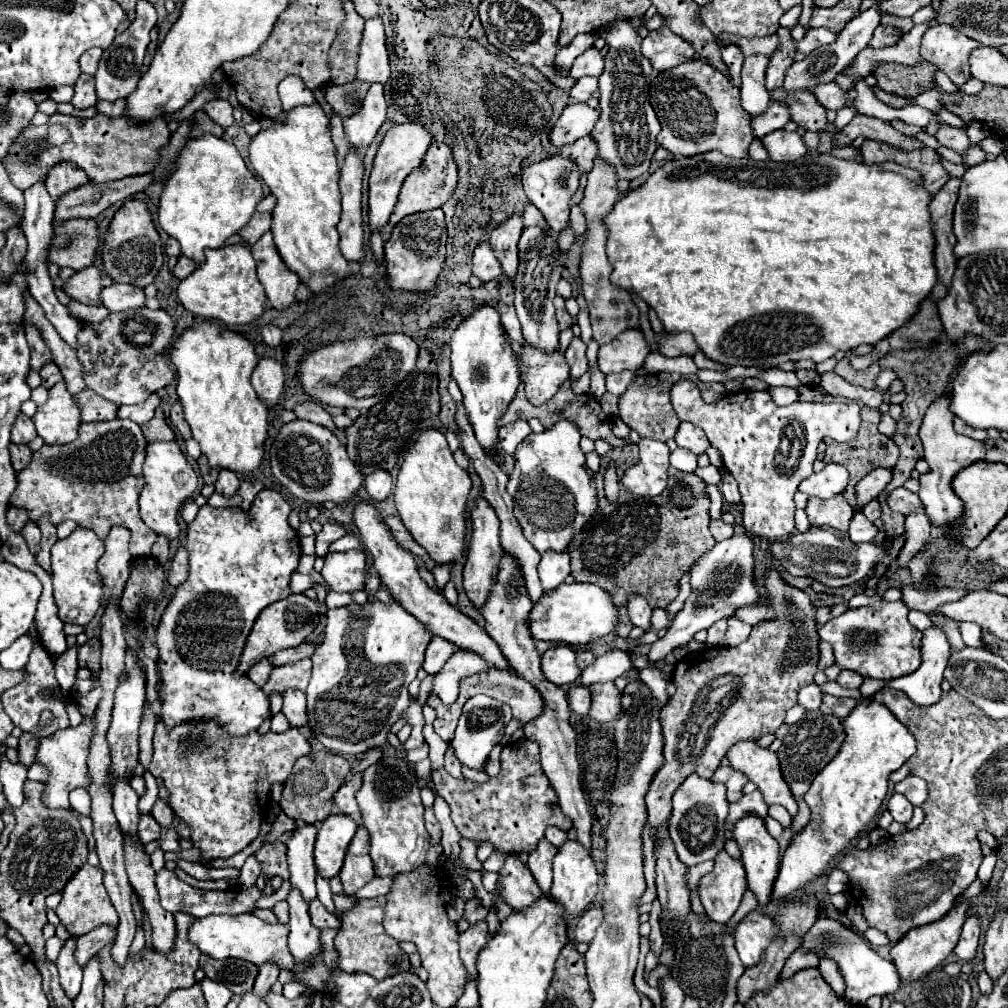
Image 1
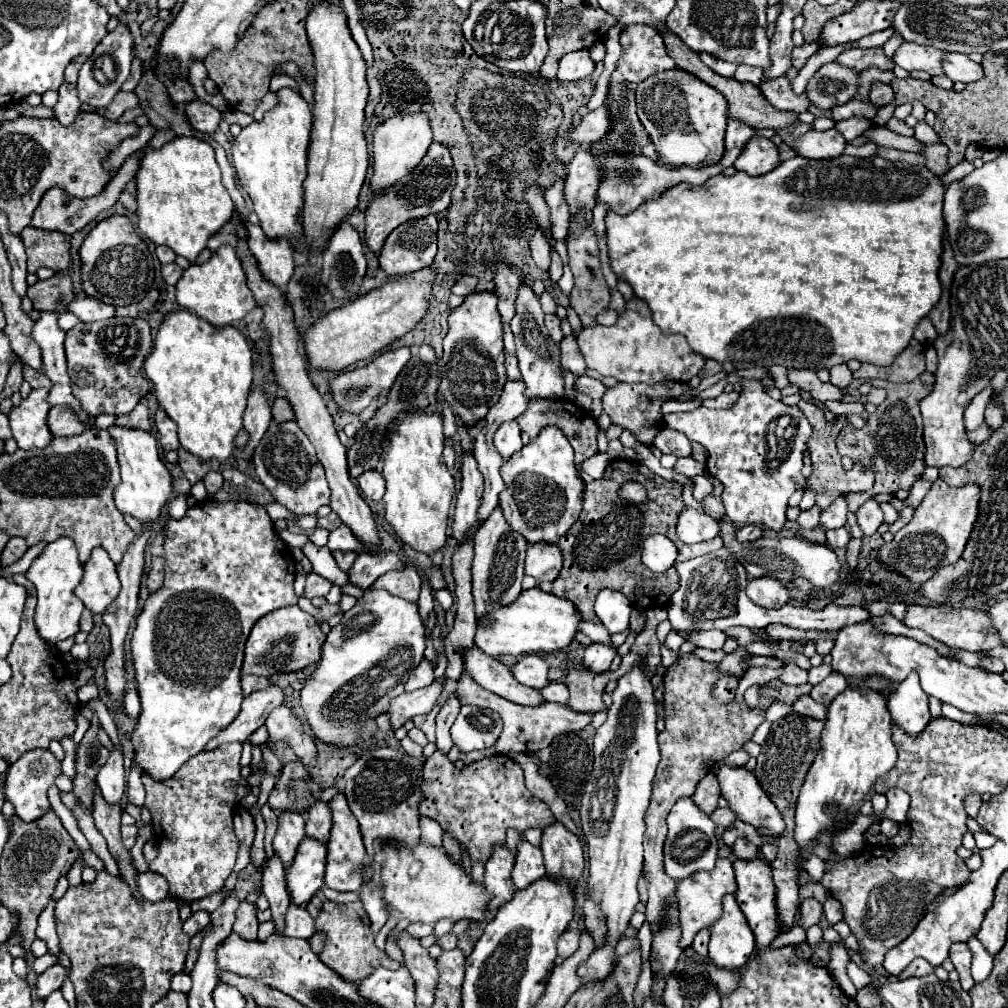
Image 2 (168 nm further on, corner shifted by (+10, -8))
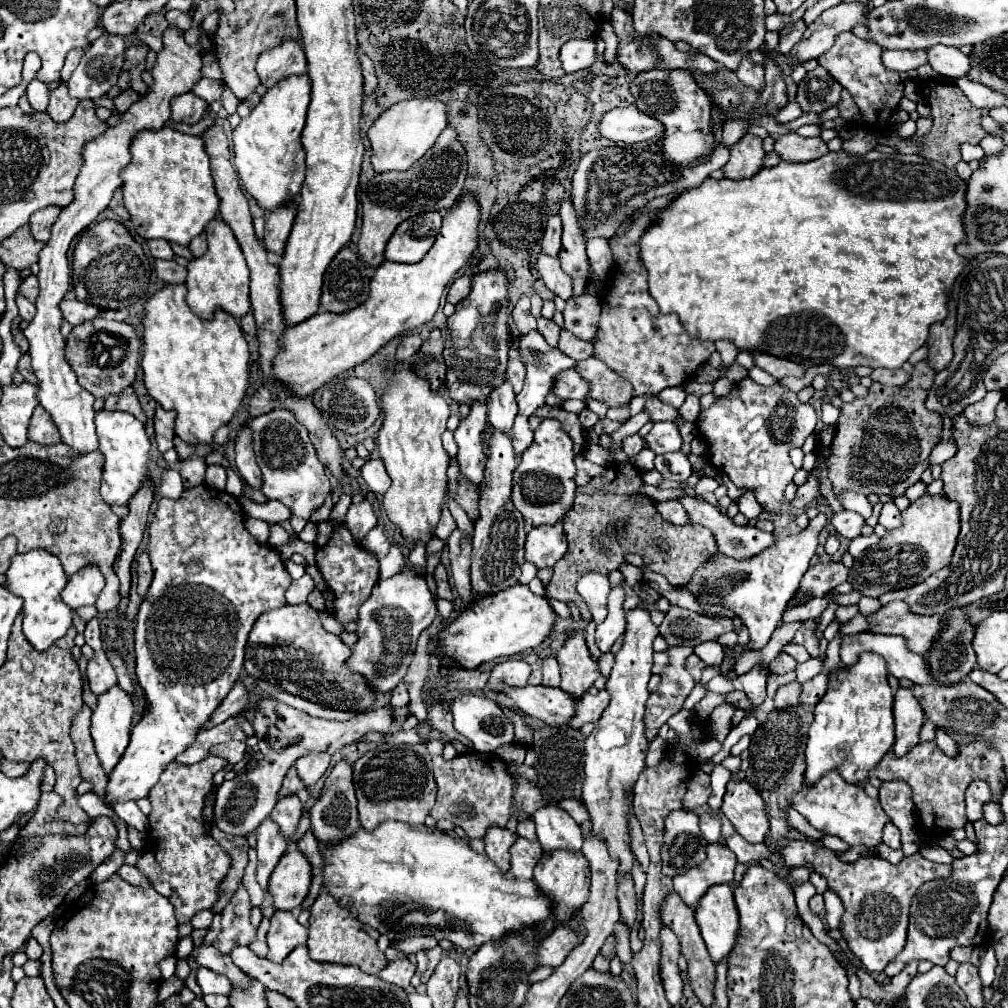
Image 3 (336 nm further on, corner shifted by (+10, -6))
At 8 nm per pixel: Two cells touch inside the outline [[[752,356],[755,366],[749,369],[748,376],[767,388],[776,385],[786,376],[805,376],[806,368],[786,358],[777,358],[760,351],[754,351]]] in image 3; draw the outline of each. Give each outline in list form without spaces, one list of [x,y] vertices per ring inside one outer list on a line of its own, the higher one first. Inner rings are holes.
[[[754,351],[752,356],[756,366],[762,368],[765,372],[771,374],[771,376],[774,376],[778,381],[786,376],[796,376],[797,378],[805,376],[806,368],[786,358],[777,358],[760,351]]]
[[[753,366],[748,371],[749,378],[752,378],[752,380],[755,380],[758,384],[761,384],[765,387],[771,387],[779,383],[779,381],[774,378],[774,376],[771,376],[771,374],[768,374],[763,370],[762,368],[759,368],[758,366]]]

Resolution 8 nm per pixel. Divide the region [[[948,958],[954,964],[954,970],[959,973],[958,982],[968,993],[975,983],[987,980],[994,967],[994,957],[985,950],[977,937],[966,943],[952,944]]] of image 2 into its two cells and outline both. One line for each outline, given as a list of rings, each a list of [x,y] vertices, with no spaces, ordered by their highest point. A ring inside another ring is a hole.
[[[977,937],[969,939],[966,944],[972,952],[972,977],[974,977],[976,983],[984,982],[991,975],[994,957],[985,950]]]
[[[964,942],[952,944],[948,958],[954,964],[954,970],[959,973],[958,982],[961,983],[961,987],[970,993],[976,982],[972,977],[972,952],[968,944]]]

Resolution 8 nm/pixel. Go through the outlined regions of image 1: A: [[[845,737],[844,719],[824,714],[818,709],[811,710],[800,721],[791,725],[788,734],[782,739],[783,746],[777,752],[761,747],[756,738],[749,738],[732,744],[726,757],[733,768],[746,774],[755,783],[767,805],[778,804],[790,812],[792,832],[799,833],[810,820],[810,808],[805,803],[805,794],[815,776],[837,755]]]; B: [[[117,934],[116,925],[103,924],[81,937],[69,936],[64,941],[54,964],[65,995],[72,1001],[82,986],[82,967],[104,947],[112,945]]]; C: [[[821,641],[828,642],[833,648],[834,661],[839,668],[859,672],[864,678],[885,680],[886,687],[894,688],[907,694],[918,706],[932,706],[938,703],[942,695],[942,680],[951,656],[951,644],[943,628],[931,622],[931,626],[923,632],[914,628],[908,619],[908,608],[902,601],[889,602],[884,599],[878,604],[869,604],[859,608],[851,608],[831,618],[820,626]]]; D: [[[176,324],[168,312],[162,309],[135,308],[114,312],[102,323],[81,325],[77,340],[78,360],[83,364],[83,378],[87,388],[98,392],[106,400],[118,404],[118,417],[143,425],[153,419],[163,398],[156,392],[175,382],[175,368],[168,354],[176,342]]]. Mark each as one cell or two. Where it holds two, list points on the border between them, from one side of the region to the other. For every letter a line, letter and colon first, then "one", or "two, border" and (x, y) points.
A: two, border (777, 752), (782, 775), (790, 787), (790, 792), (797, 804), (797, 810), (793, 817)
B: two, border (79, 937), (77, 948), (74, 951), (74, 958), (81, 967)
C: two, border (922, 632), (919, 646), (921, 659), (919, 666), (907, 675), (900, 675), (885, 681)
D: two, border (155, 392), (153, 391), (139, 403), (124, 404), (120, 407)

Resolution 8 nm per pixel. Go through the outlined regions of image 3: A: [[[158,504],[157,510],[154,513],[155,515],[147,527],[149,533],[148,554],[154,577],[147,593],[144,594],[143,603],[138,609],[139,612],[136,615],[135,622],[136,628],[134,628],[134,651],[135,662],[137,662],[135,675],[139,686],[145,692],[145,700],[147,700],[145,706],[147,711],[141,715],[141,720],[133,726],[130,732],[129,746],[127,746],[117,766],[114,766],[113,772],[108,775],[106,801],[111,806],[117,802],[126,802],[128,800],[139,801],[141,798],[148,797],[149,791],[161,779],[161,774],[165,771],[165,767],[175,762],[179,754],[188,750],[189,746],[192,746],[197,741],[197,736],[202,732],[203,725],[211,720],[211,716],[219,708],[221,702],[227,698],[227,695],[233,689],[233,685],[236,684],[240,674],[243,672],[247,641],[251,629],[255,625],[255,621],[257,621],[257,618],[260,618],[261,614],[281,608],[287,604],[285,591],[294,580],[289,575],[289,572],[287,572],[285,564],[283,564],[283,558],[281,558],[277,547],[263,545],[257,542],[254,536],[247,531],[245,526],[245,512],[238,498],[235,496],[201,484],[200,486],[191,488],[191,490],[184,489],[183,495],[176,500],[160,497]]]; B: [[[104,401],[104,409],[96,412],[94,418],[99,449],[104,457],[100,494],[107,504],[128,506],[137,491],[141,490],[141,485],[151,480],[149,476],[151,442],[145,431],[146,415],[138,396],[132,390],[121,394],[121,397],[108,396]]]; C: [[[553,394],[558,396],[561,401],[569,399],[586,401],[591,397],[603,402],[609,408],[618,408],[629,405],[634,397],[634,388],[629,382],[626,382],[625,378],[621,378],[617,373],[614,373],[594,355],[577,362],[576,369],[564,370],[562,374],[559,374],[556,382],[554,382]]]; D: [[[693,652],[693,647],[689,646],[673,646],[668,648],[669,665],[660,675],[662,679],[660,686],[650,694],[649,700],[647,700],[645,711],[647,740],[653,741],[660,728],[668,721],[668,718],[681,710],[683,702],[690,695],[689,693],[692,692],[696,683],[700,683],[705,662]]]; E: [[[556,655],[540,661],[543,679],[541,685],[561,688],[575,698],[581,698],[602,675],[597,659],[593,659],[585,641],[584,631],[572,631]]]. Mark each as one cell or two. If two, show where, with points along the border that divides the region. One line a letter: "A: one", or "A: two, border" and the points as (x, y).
A: one
B: two, border (104, 409), (127, 411), (144, 423)
C: two, border (576, 369), (589, 383), (590, 396)
D: two, border (692, 652), (684, 660), (683, 665), (695, 683)
E: two, border (556, 655), (555, 659), (560, 675), (559, 686)

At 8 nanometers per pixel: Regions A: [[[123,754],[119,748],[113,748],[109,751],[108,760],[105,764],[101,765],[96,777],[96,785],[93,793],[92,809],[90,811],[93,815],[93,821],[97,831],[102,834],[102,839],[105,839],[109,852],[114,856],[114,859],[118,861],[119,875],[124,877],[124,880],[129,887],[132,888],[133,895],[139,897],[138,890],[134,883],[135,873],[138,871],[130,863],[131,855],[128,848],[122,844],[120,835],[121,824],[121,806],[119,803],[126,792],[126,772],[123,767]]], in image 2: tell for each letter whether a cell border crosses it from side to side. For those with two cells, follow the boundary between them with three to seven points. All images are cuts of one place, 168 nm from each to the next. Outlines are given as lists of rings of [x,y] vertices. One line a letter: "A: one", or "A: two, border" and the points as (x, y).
A: two, border (97, 784), (102, 797), (106, 801), (118, 803)

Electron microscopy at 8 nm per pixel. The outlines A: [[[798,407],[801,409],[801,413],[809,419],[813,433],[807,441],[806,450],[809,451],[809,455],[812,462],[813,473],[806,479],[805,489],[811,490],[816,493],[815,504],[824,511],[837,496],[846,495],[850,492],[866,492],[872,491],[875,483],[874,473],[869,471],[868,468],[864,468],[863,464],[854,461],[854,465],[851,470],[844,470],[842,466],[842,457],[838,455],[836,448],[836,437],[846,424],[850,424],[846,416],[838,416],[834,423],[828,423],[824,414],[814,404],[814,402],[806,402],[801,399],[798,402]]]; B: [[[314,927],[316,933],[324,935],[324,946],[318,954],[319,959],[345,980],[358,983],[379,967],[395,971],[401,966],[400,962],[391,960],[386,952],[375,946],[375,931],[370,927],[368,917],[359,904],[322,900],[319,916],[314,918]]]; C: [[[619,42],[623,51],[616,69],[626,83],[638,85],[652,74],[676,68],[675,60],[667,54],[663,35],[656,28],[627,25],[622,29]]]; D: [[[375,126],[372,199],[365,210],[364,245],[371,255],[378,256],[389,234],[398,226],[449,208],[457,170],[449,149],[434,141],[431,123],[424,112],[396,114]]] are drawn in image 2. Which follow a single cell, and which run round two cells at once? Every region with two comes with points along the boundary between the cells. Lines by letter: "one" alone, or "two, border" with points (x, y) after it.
A: one
B: one
C: one
D: two, border (434, 141), (428, 146), (427, 151), (412, 170), (383, 190), (372, 193)

